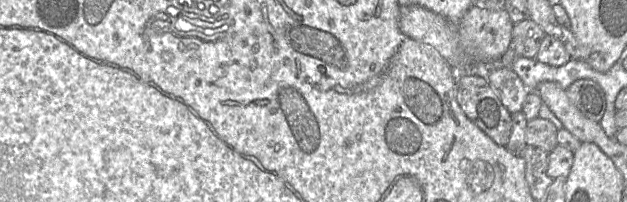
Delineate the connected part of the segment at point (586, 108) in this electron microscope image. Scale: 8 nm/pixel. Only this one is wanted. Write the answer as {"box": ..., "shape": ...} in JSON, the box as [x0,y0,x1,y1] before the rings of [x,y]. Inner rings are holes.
{"box":[566,79,606,122],"shape":[[[578,79],[566,90],[570,101],[587,118],[600,122],[606,109],[602,87],[591,79]]]}

